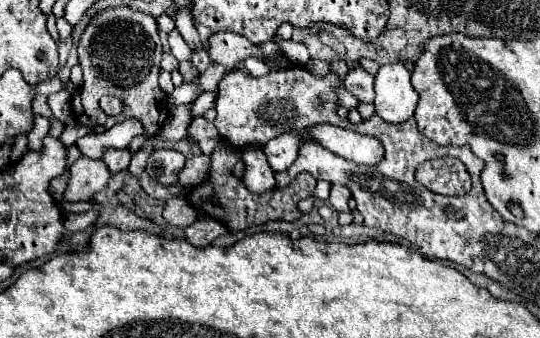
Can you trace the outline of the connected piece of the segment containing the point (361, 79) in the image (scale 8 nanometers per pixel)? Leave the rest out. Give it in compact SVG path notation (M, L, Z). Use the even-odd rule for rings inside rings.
M352 67L344 77L346 89L360 101L372 103L374 101L374 75L364 71L362 67Z

